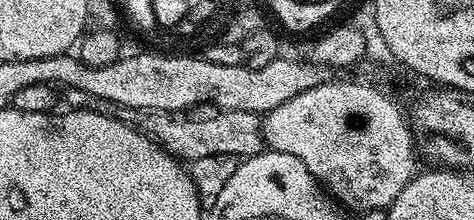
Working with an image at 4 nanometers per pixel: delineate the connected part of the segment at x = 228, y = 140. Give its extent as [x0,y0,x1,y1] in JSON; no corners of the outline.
[62,88,265,162]

